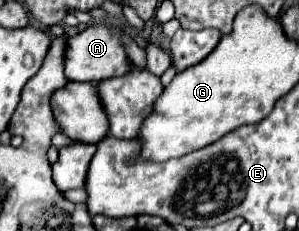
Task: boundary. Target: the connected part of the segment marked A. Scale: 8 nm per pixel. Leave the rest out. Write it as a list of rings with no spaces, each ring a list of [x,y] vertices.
[[[90,25],[82,33],[68,39],[64,53],[64,75],[68,81],[100,81],[108,77],[118,77],[128,71],[128,55],[120,41],[120,29],[108,25]]]

